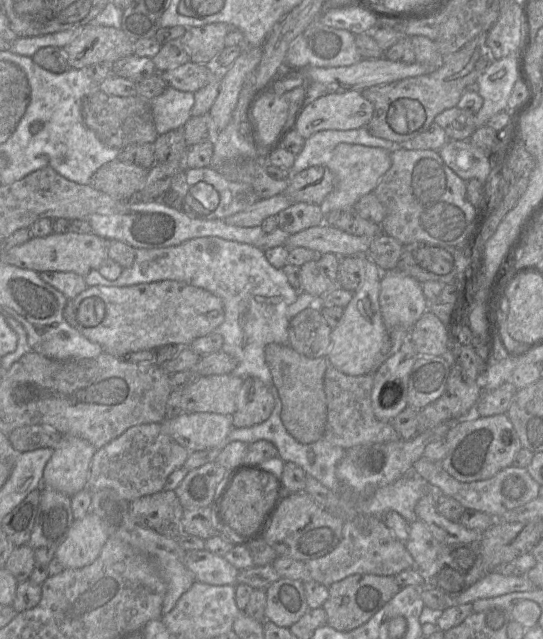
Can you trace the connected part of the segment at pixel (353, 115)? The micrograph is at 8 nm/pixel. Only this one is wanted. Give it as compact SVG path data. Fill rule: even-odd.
M361 91L328 93L303 108L295 130L306 140L322 130L359 129L367 126L373 111L373 104L362 96Z

